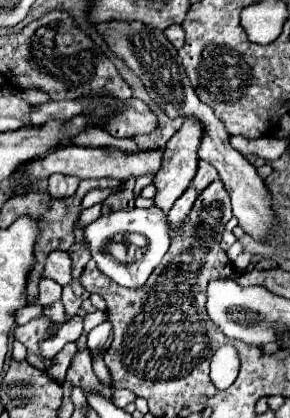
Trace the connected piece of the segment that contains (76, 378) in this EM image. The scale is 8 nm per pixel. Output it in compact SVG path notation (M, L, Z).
M80 350L72 358L66 380L70 380L74 386L80 386L82 390L100 390L100 394L104 394L106 398L112 396L112 390L106 388L104 384L100 384L100 380L96 378L96 374L92 370L92 358L90 358L88 350Z

